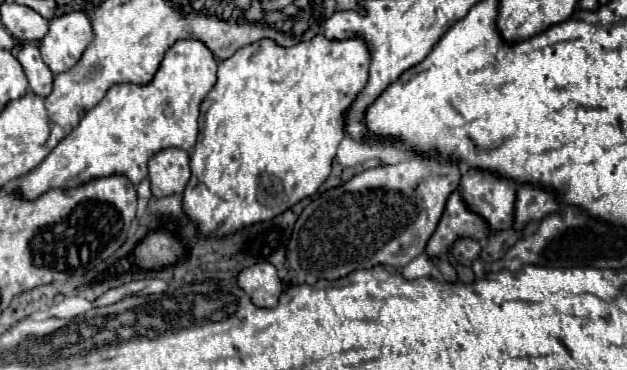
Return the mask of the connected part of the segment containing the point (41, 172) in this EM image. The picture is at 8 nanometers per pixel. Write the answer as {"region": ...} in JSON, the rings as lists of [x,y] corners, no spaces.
{"region":[[[194,38],[178,40],[164,54],[164,60],[158,72],[148,84],[142,84],[142,86],[128,84],[128,82],[114,84],[106,92],[106,96],[80,120],[80,124],[42,160],[42,164],[16,184],[16,190],[24,198],[34,200],[50,188],[74,188],[92,178],[110,176],[110,174],[124,174],[130,178],[134,186],[140,184],[148,174],[148,160],[156,152],[164,148],[172,148],[172,146],[182,148],[186,152],[194,148],[196,138],[198,138],[200,104],[216,84],[216,70],[218,70],[218,60],[204,42],[194,40]]]}

